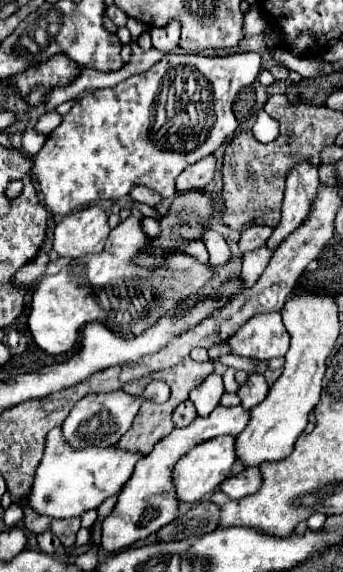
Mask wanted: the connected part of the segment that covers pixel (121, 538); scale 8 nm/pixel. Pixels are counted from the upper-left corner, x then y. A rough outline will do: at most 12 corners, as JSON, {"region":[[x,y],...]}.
{"region":[[218,407],[176,427],[134,469],[102,523],[118,551],[176,519],[172,467],[196,445],[238,437],[250,411]]}

